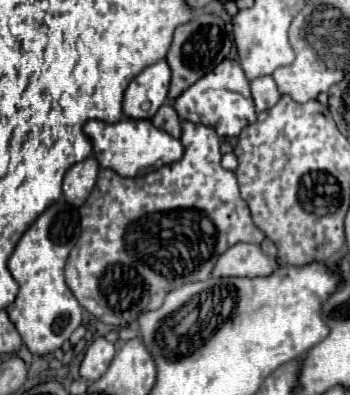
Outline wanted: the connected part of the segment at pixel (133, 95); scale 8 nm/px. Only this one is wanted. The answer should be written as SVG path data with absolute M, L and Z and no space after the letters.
M165 59L147 67L127 87L123 97L123 113L131 119L153 119L161 105L167 103L171 69Z

